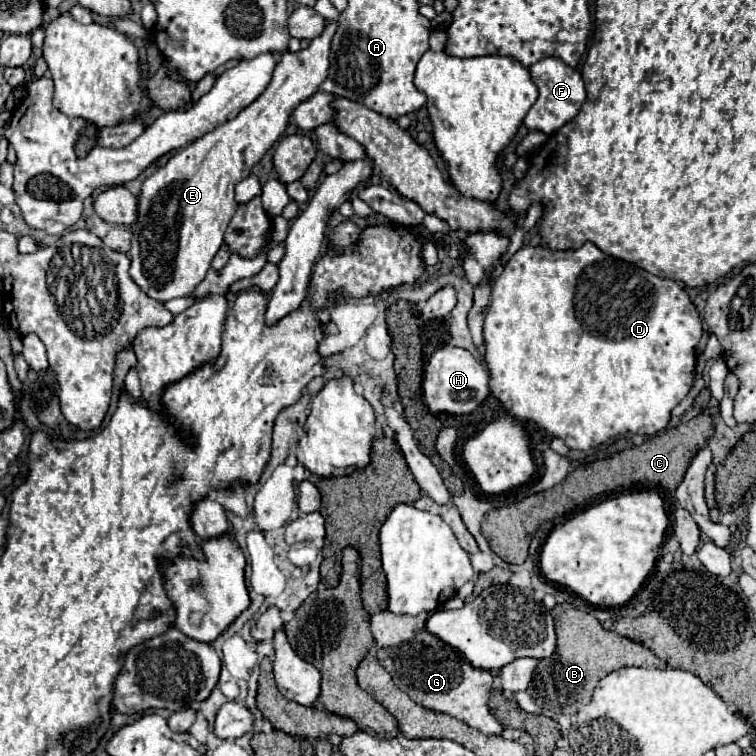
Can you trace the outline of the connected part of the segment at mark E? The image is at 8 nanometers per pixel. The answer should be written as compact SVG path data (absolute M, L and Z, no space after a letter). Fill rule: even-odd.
M326 20L324 34L320 38L314 38L308 48L300 50L298 54L288 52L280 58L272 82L250 106L246 106L234 120L228 120L226 124L204 134L202 138L188 144L186 148L178 150L164 168L154 172L142 184L138 220L130 228L132 230L130 278L140 286L140 290L148 298L154 298L160 304L164 304L172 298L192 296L196 286L206 278L210 264L224 242L224 232L228 228L228 222L238 208L238 204L234 202L234 186L240 180L244 180L250 174L252 166L266 154L266 150L276 140L282 138L294 108L318 92L318 86L328 74L328 54L330 54L330 40L334 30L336 30L336 22Z

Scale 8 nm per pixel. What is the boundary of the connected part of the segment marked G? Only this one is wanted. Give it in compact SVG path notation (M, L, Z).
M382 610L370 618L370 632L378 646L378 662L392 676L394 684L404 690L416 704L450 714L482 734L500 734L502 726L488 712L488 694L492 674L470 666L470 662L452 646L444 644L426 630L428 612L418 616L398 616Z

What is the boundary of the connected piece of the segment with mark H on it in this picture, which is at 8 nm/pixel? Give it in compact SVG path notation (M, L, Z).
M446 344L430 356L426 372L424 372L422 390L424 390L424 400L430 412L470 414L488 396L488 370L482 364L482 360L474 358L466 348Z

